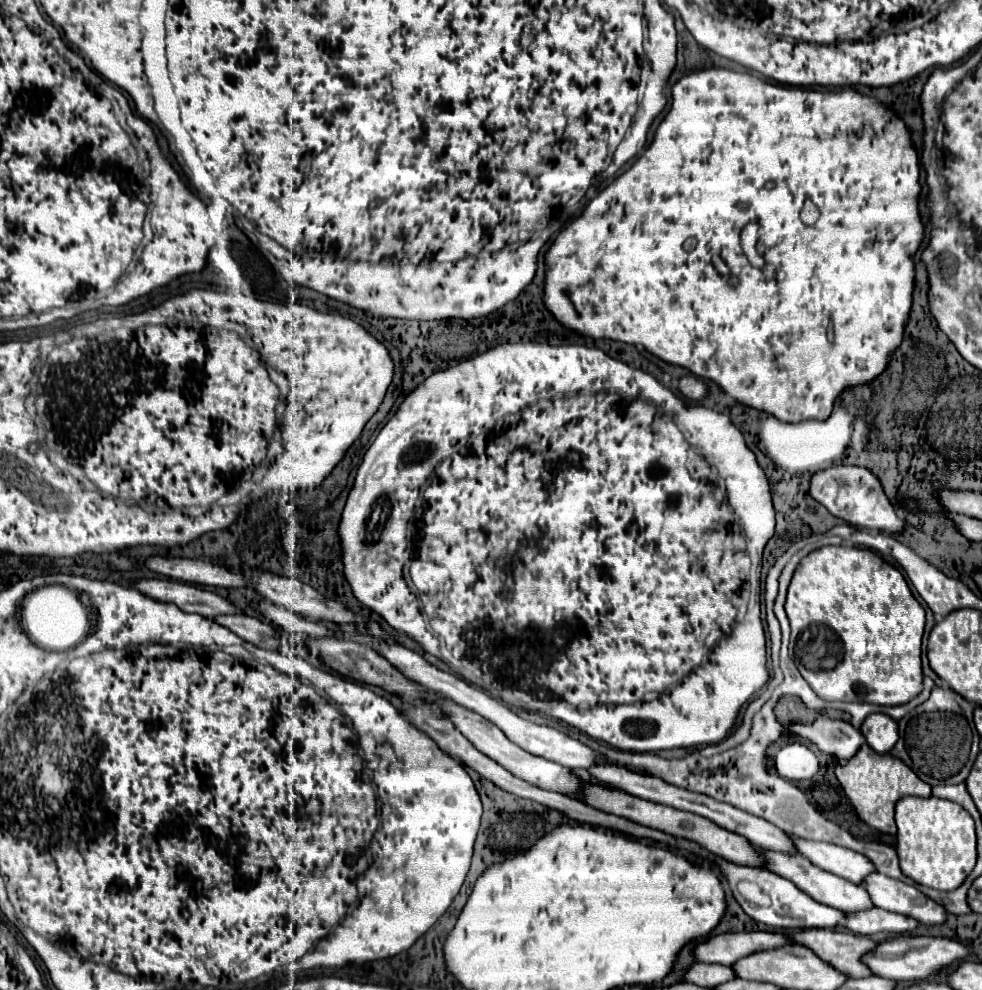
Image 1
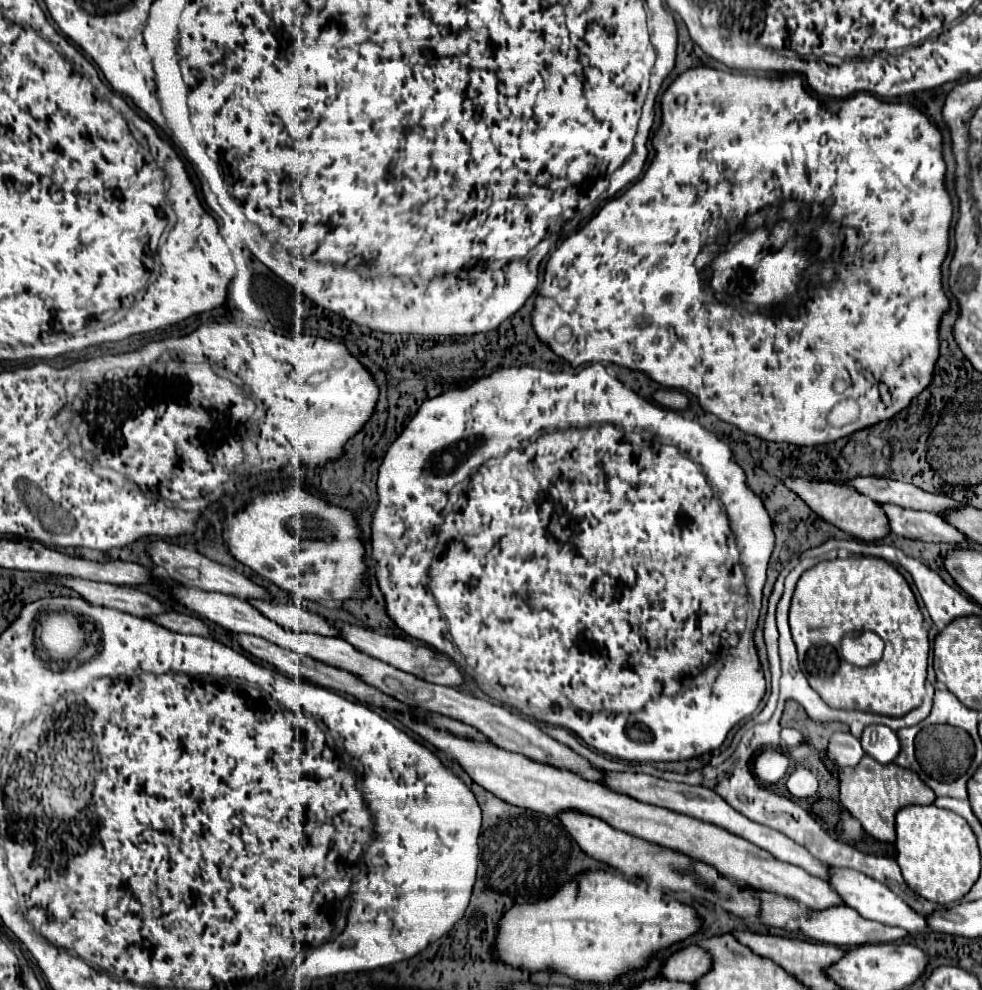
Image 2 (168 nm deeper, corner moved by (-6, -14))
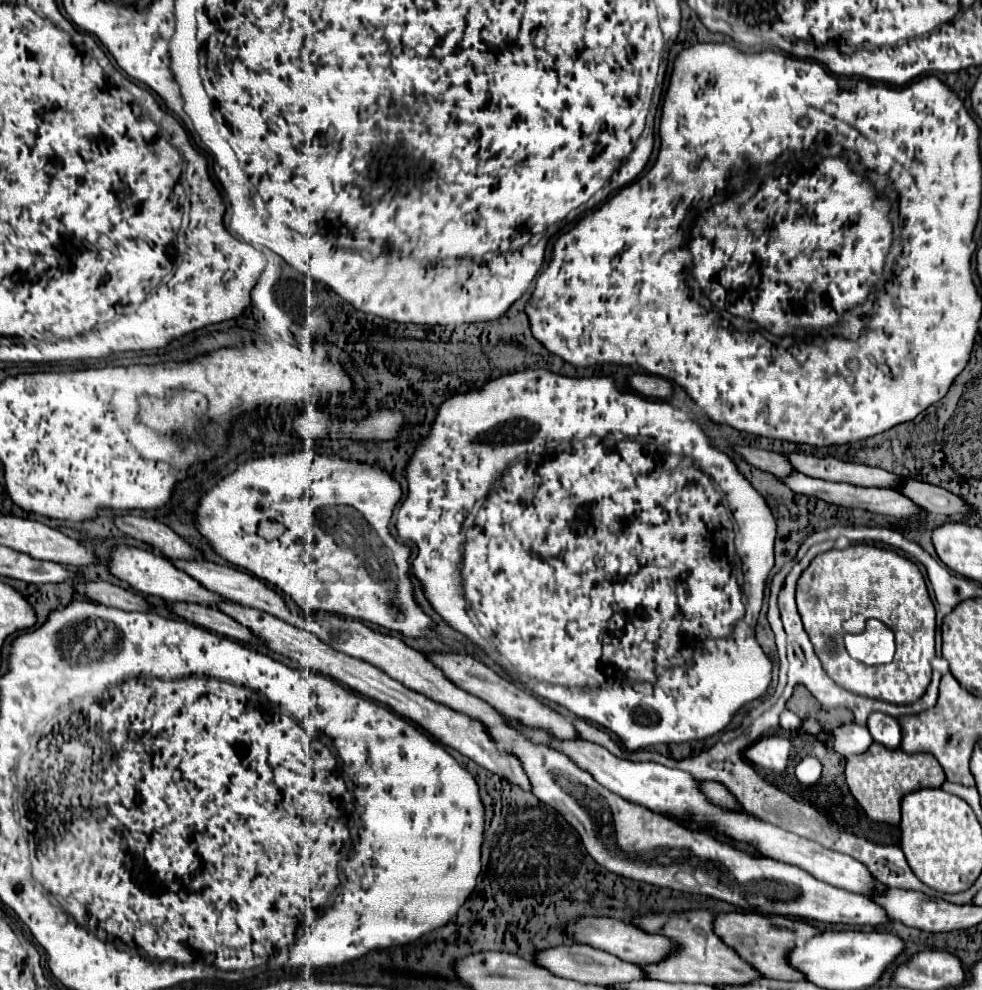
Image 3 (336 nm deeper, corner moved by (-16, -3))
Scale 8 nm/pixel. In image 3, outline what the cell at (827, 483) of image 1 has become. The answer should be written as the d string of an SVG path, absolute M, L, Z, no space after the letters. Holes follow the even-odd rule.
M734 445L732 447L734 453L738 453L746 463L750 463L752 467L772 473L776 477L784 477L790 475L794 469L788 465L788 461L772 451L764 451L764 449L756 449L756 447L744 447L744 445Z

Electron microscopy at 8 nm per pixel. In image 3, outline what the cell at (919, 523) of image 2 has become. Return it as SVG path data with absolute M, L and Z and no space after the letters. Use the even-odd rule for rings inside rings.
M792 473L784 479L780 479L786 487L790 487L794 493L802 493L802 495L810 495L810 497L818 497L826 503L834 503L834 505L842 505L842 507L860 507L872 513L882 513L882 515L894 515L894 517L912 517L922 513L920 507L916 507L910 499L904 499L904 495L896 493L894 489L880 489L880 487L858 487L858 485L850 485L850 483L832 483L832 481L824 481L824 479L814 479L802 473Z

